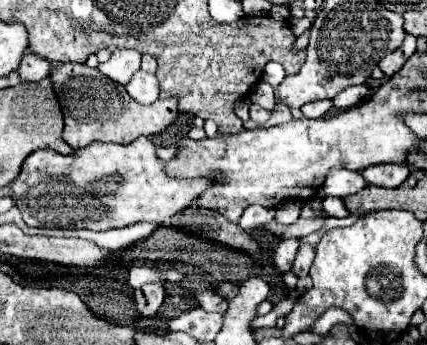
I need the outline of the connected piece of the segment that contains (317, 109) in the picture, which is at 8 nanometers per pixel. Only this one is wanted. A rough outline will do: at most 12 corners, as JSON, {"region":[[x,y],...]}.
{"region":[[331,100],[305,104],[305,118],[321,118],[333,106]]}

